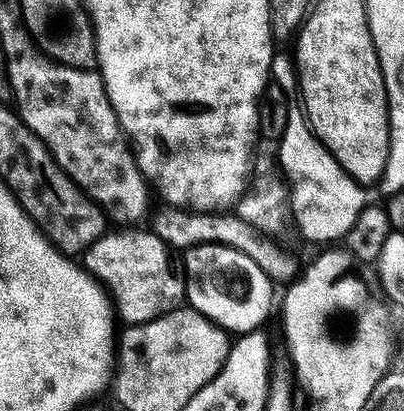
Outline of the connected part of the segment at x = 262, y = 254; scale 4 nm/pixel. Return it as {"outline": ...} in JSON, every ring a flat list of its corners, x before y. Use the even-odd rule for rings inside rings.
{"outline":[[160,205,160,210,152,216,149,222,149,229,157,235,159,239,167,246,174,248,176,251,187,252,192,247,199,245,209,245,215,243,217,245,225,245,237,252,243,252,245,256,249,256,262,272,265,272,271,281,275,284,287,284,292,281,300,273,301,266,295,263,295,258,287,250,282,250,273,239,270,233,258,230,253,224,249,224,245,220,241,220,238,213,235,212,216,212,214,214,201,214,198,210,182,210,179,206]]}

